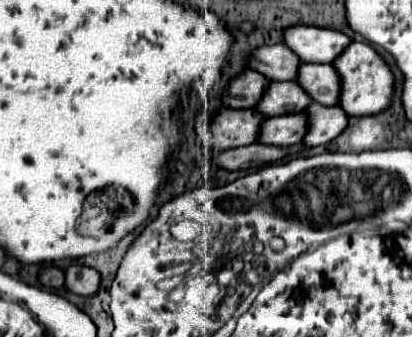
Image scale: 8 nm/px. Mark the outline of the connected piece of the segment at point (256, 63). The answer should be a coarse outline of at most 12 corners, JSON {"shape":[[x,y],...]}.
{"shape":[[285,45],[253,49],[247,69],[293,81],[299,57]]}

